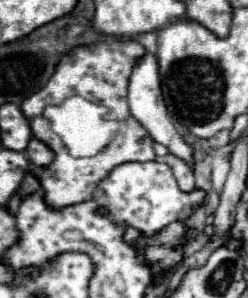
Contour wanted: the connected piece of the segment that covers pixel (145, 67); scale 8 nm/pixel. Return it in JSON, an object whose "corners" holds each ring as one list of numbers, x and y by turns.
{"corners":[[146,53,134,67,132,71,132,77,130,77,130,87,128,87,128,103,130,103,130,111,132,115,146,127,146,131,152,135,154,141,162,143,168,147,168,151,172,155,176,155,178,159,186,161,188,167,194,169,194,151,192,151,192,145,188,145,182,135,176,131,174,123,170,121,170,115,168,115,168,109,164,105,164,99,162,99,162,91,160,91,160,79,158,79,158,61,154,55]]}

